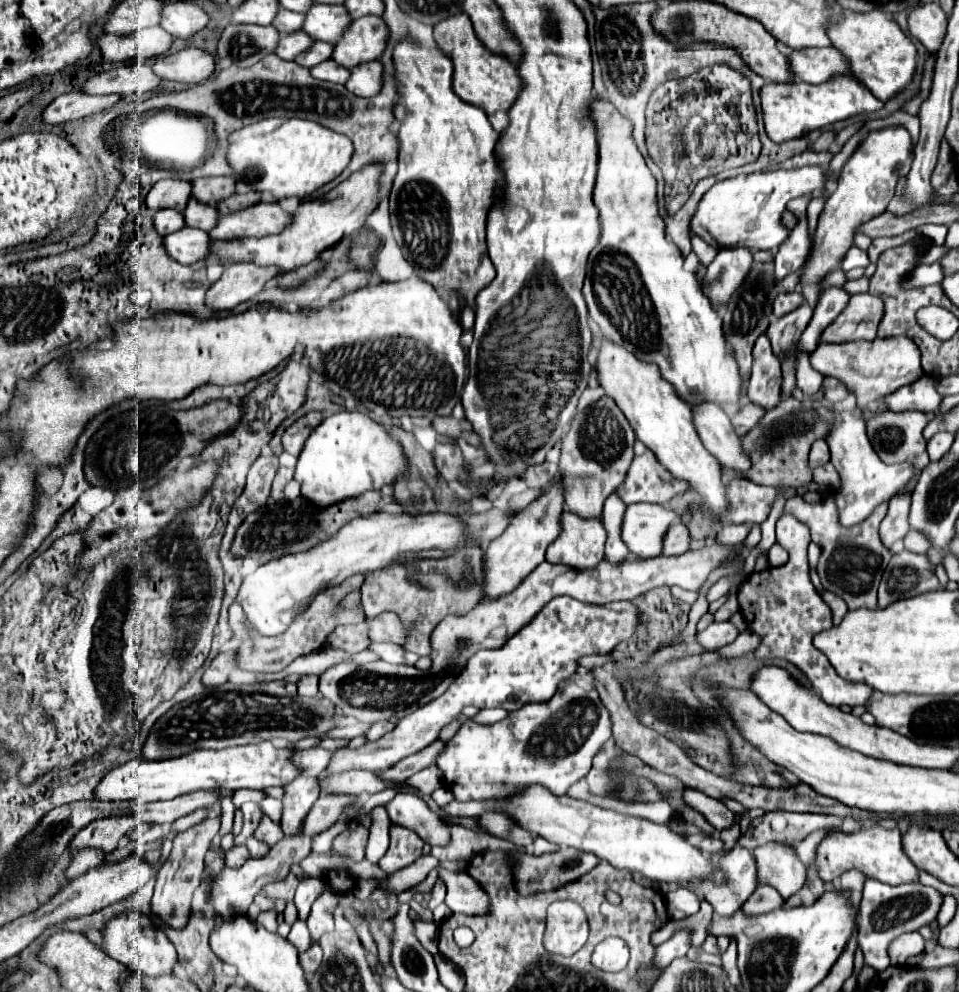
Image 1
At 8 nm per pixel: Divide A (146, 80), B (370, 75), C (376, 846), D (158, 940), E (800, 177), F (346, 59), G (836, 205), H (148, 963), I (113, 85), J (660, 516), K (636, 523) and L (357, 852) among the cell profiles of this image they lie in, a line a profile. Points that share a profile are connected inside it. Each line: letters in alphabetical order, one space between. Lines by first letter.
A I
B
C
D H
E
F
G
J K
L

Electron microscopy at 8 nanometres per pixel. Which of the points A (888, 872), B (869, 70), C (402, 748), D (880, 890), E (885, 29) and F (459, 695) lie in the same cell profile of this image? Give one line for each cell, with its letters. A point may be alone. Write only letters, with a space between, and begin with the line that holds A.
A
B E
C F
D

